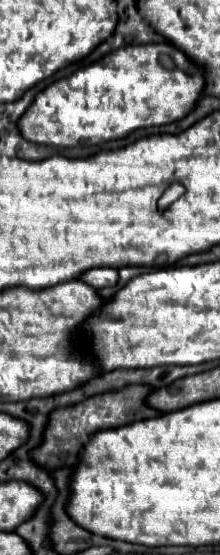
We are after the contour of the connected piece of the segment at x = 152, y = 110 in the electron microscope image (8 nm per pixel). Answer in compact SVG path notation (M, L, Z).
M168 42L118 48L116 52L100 58L96 64L82 66L72 76L58 80L42 90L20 118L20 132L26 140L36 144L50 144L56 148L72 148L82 144L94 146L108 140L120 140L138 128L164 126L182 120L196 108L196 102L202 98L202 86L204 72L200 72L200 68L196 68L196 64L192 64L184 52L172 48Z

